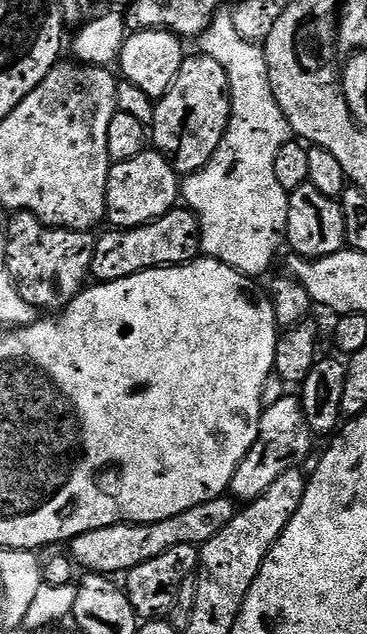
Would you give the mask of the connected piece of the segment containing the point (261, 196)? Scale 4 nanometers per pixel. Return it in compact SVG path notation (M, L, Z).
M231 16L213 17L212 24L203 30L200 39L199 48L221 61L228 73L228 80L232 82L232 114L226 135L218 151L214 151L212 162L183 178L182 201L200 219L202 249L207 256L233 265L245 275L257 275L266 272L275 263L276 252L280 244L286 241L290 193L278 181L276 160L280 148L293 136L292 125L276 98L272 76L268 74L268 56L257 42L241 35L240 28Z

